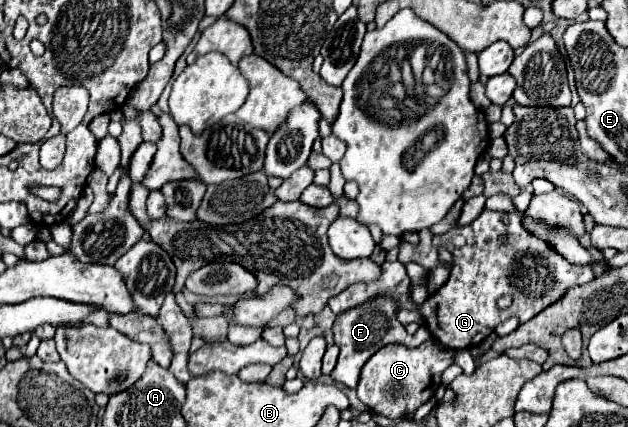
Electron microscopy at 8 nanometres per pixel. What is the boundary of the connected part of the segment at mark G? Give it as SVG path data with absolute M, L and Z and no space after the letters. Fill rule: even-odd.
M485 208L475 222L455 226L433 238L433 246L443 244L453 254L455 266L449 280L419 310L431 336L451 350L479 346L505 318L517 316L521 322L527 322L559 300L567 288L587 284L595 278L591 266L569 264L545 240L527 232L515 212L505 214ZM503 294L513 296L513 304L507 310L497 308L497 298Z

